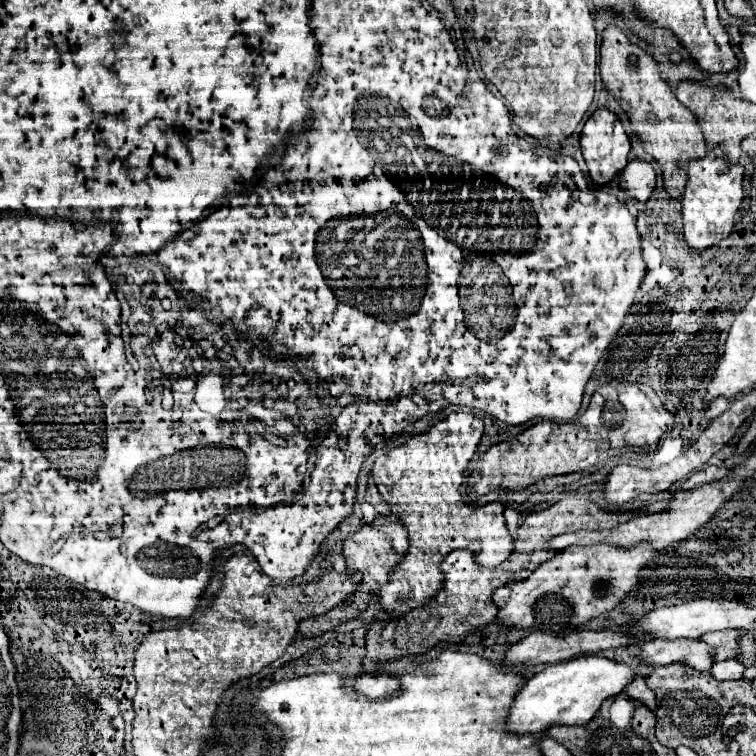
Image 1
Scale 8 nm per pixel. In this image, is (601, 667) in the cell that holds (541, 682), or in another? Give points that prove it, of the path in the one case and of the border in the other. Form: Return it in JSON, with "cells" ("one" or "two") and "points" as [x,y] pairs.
{"cells":"one","points":[[585,668]]}

